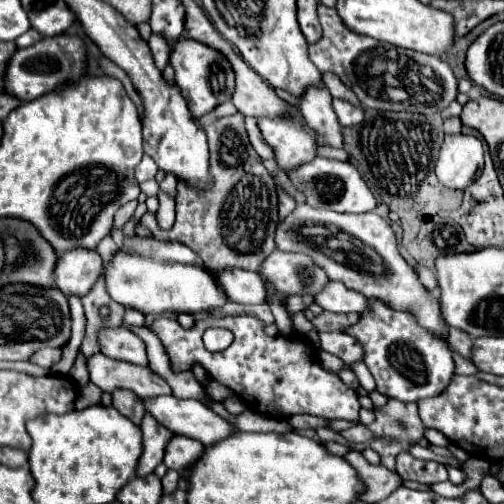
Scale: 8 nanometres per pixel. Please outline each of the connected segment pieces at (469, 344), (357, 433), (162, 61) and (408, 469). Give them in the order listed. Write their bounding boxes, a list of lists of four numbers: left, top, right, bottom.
[[447,328,473,360],[341,424,375,442],[149,36,169,70],[397,452,447,484]]

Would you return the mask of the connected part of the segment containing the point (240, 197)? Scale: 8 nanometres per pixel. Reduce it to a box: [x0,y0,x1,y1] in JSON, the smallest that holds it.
[139,112,279,272]

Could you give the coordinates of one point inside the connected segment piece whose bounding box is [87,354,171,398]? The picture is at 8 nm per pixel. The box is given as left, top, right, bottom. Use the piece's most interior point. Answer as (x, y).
(108, 374)

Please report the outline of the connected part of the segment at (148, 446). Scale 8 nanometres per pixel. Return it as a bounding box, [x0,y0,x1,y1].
[137,412,173,476]

